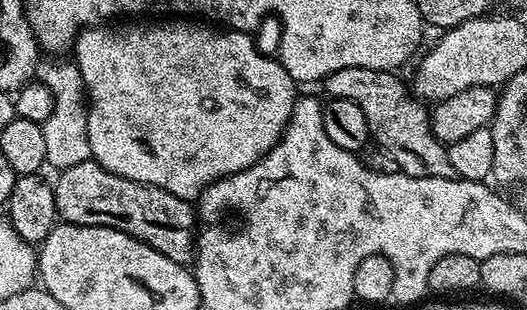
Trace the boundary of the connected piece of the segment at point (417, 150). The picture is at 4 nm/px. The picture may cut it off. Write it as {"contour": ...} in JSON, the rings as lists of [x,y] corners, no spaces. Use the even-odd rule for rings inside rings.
{"contour":[[[342,67],[342,71],[334,71],[324,78],[322,88],[328,92],[329,98],[341,97],[350,99],[362,107],[362,115],[366,115],[368,131],[373,142],[377,141],[379,148],[394,159],[399,172],[411,177],[454,177],[454,167],[450,167],[448,150],[438,139],[434,139],[432,118],[425,102],[417,99],[410,92],[409,86],[396,78],[395,72],[387,69],[367,69],[366,67]]]}

